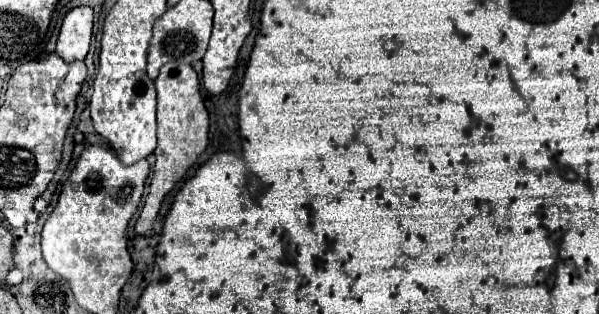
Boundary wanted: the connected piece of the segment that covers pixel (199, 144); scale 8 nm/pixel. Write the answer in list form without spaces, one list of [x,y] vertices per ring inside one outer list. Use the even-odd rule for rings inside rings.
[[[167,63],[161,67],[159,77],[155,79],[155,87],[159,87],[157,99],[157,149],[155,149],[155,169],[153,181],[149,185],[149,195],[145,197],[145,205],[135,223],[135,231],[145,235],[161,207],[163,197],[173,189],[177,181],[187,173],[187,169],[197,161],[197,157],[205,151],[209,143],[209,113],[199,95],[199,79],[191,65],[185,63]]]

